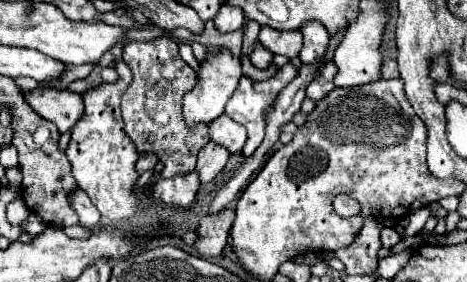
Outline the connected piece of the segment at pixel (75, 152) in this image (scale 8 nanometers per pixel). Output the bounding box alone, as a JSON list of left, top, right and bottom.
[66,58,146,226]

